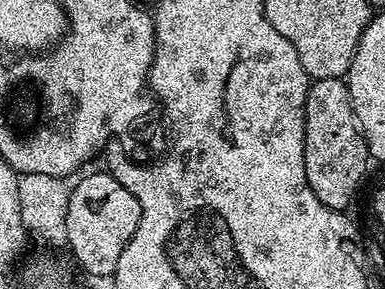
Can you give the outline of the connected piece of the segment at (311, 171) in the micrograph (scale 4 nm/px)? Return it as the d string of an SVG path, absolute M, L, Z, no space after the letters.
M335 78L312 81L305 99L305 169L315 198L328 208L348 209L369 164L369 148L353 113L348 83Z

